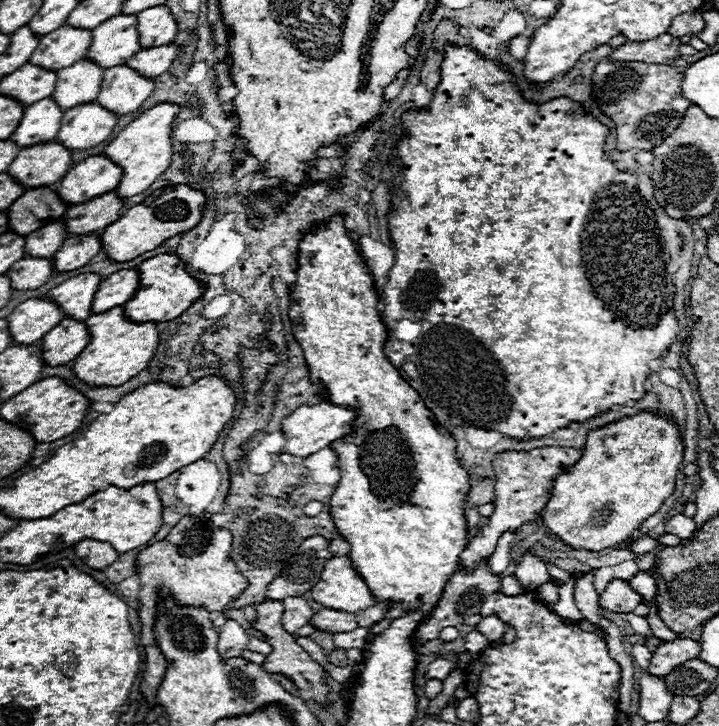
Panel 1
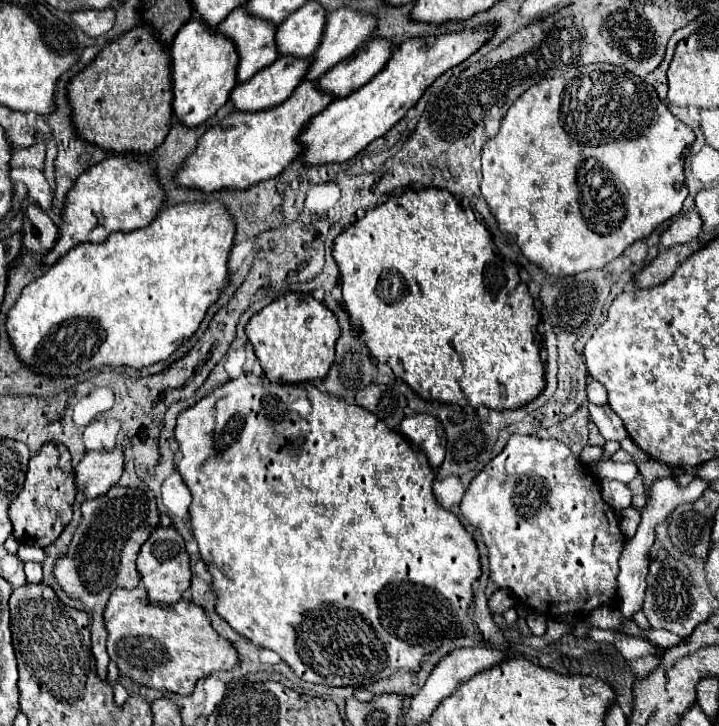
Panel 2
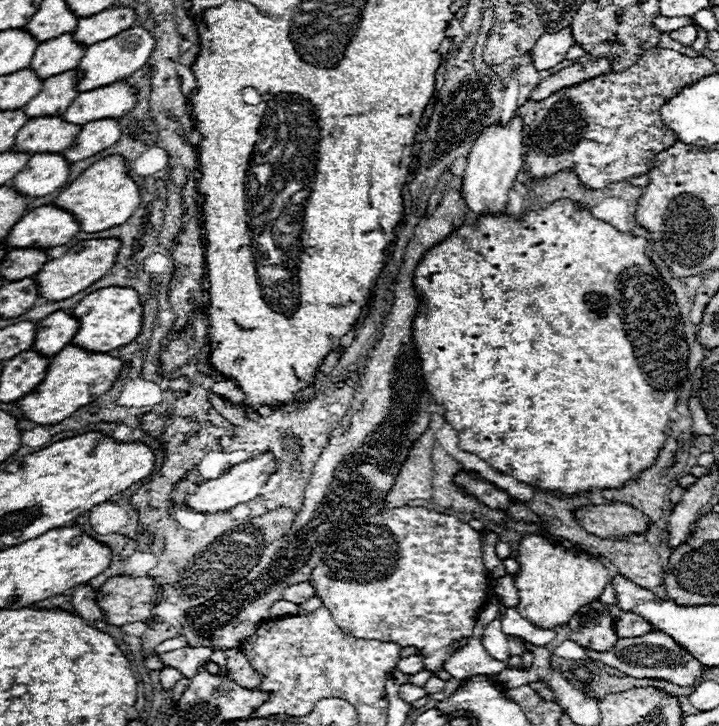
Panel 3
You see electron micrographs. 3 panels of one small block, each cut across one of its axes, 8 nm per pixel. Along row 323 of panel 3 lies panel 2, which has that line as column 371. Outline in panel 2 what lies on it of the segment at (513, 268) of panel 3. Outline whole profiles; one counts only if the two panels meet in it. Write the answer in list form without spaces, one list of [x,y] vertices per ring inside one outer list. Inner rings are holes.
[[[242,374],[216,388],[212,394],[198,400],[192,408],[180,412],[174,428],[180,460],[176,470],[192,492],[190,524],[198,542],[200,558],[212,574],[212,590],[216,594],[216,612],[240,636],[256,646],[272,648],[306,682],[324,686],[366,686],[376,680],[392,676],[398,668],[420,670],[424,654],[432,652],[442,638],[456,638],[458,626],[466,620],[472,602],[472,584],[480,576],[478,550],[472,536],[464,530],[460,520],[444,510],[432,494],[432,468],[422,450],[412,446],[404,436],[392,432],[372,412],[362,406],[348,404],[342,398],[318,390],[314,384],[272,384],[266,376]],[[304,394],[312,404],[306,418],[290,410],[292,402]]]

